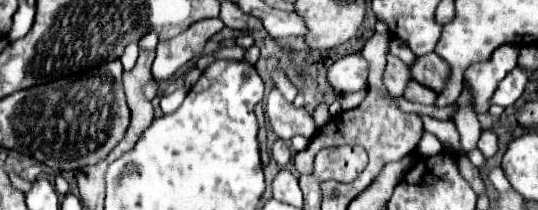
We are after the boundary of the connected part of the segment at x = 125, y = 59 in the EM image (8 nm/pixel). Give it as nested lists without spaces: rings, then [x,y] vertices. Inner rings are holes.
[[[132,41],[132,43],[124,49],[124,55],[120,57],[120,61],[122,61],[122,65],[124,65],[124,71],[132,69],[134,63],[136,63],[136,59],[138,59],[138,41]]]

